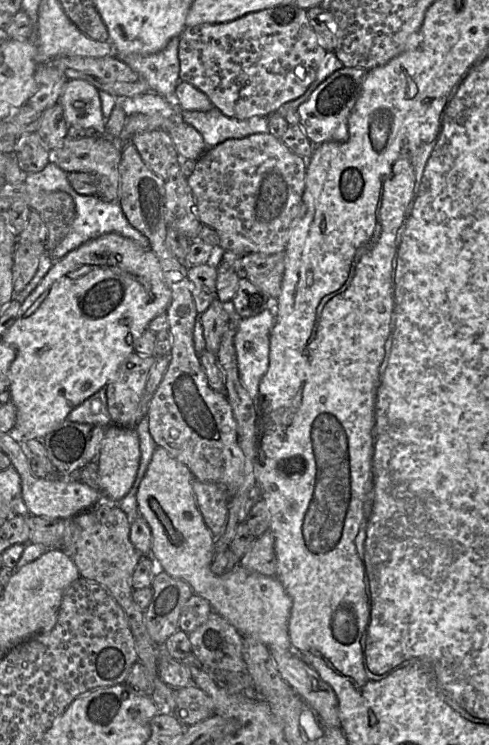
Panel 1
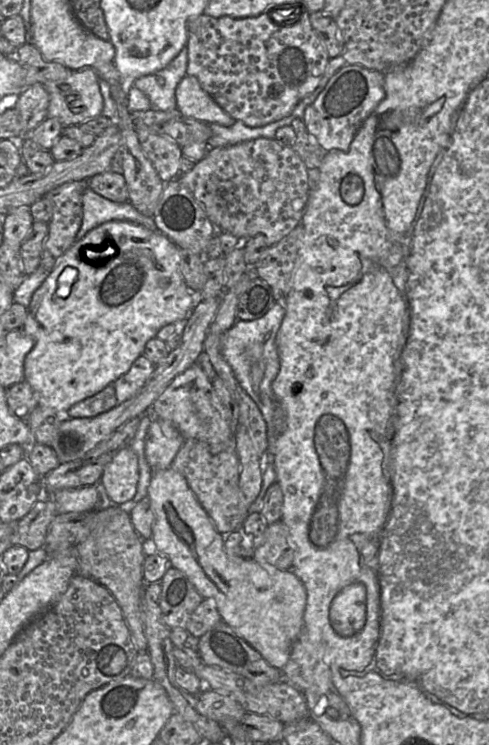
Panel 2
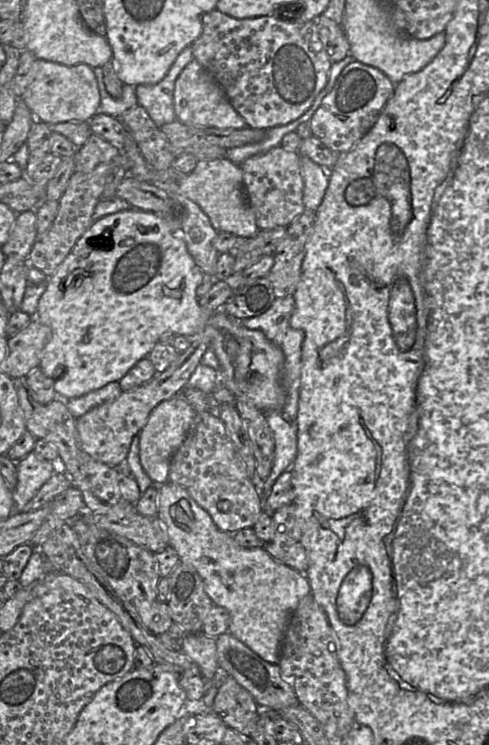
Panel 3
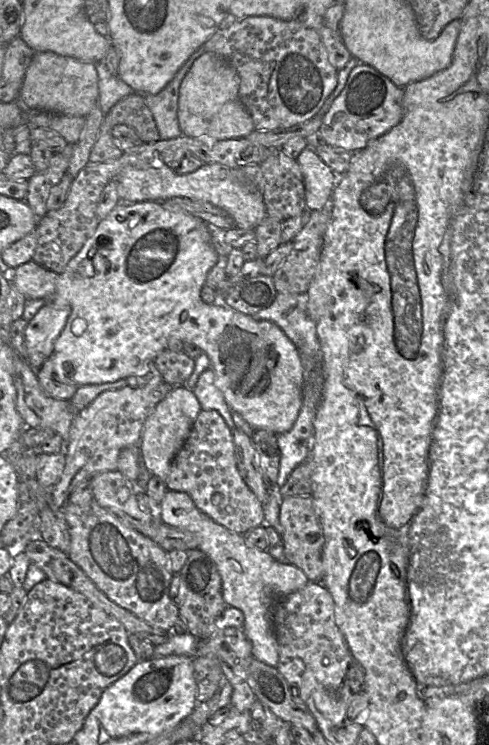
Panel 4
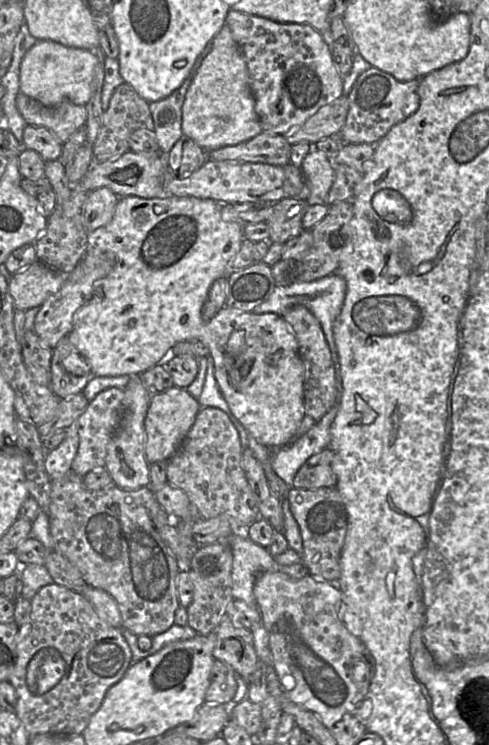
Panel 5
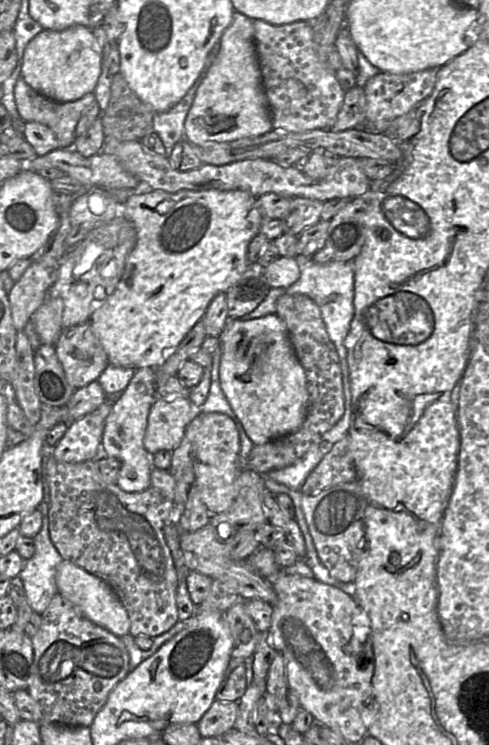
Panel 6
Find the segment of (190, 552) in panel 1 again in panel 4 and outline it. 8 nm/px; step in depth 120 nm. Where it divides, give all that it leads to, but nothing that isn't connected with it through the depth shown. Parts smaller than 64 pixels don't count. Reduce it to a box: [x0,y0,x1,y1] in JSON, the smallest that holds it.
[158,489,309,667]

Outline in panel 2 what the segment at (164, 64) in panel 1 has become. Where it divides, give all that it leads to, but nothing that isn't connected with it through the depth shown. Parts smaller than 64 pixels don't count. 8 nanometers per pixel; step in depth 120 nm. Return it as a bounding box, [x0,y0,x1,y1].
[133,45,188,111]

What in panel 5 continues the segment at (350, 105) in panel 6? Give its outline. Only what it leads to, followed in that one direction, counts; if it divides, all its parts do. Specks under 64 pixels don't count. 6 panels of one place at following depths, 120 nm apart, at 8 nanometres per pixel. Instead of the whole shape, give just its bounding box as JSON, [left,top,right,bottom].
[283,96,348,145]

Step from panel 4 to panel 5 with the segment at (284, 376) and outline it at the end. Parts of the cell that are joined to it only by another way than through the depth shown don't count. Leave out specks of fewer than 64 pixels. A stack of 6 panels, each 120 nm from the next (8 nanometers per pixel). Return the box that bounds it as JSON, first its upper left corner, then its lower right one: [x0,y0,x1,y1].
[67,196,305,449]

